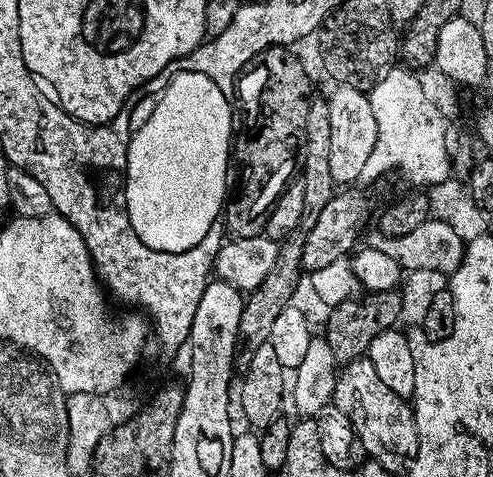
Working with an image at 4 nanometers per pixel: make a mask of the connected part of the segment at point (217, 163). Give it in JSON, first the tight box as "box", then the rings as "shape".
{"box":[125,59,237,252],"shape":[[[178,59],[166,67],[166,72],[170,75],[170,80],[157,99],[156,105],[153,107],[146,121],[131,134],[128,165],[126,166],[126,185],[125,185],[125,201],[126,208],[129,213],[129,221],[136,235],[144,241],[144,245],[148,245],[154,251],[158,252],[186,252],[194,250],[199,244],[206,239],[206,235],[211,228],[219,220],[226,203],[226,173],[228,171],[228,161],[232,153],[232,140],[234,137],[234,128],[232,129],[232,107],[228,97],[233,98],[237,90],[237,80],[234,77],[214,77],[210,71],[202,71],[201,69],[187,69],[184,66],[184,59]]]}

